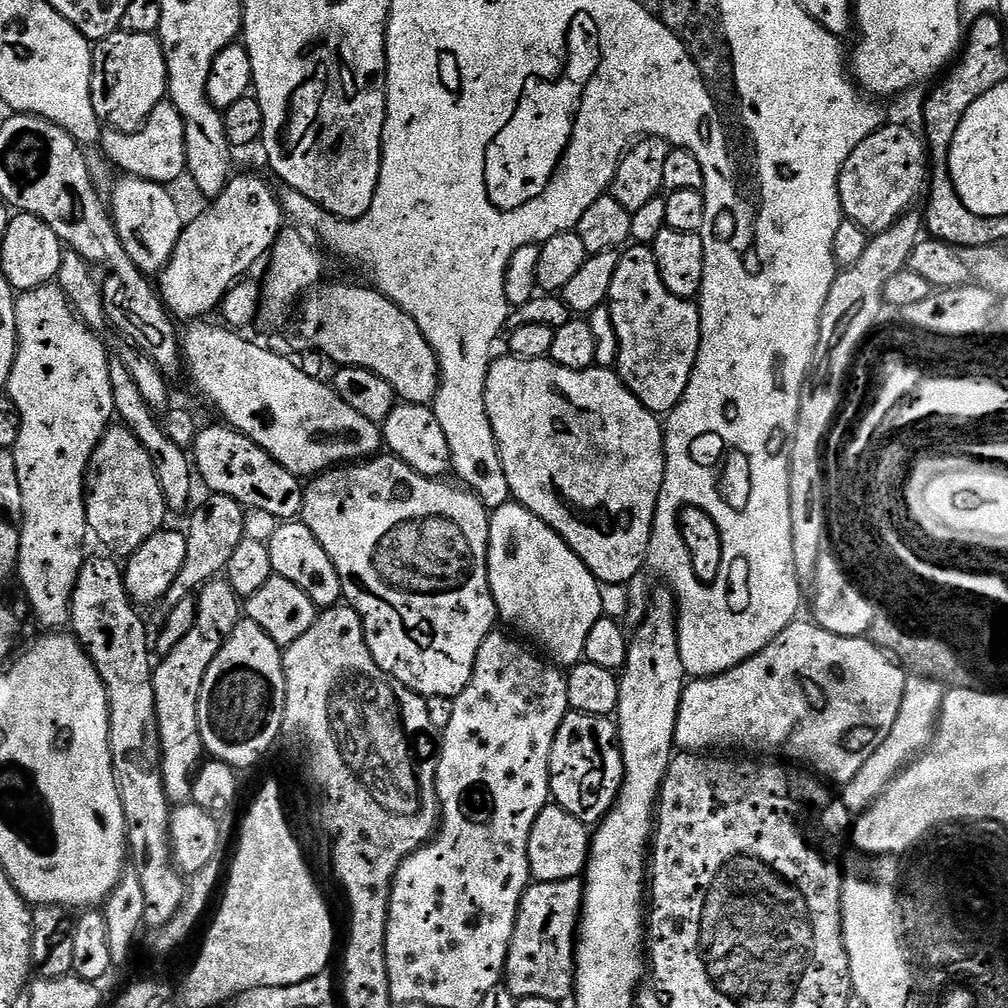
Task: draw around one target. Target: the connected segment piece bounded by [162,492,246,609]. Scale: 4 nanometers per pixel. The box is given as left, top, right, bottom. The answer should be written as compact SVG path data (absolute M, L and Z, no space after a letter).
M221 492L208 494L205 497L204 505L193 514L192 521L189 522L188 528L186 527L188 538L186 562L182 566L178 578L174 578L174 586L170 586L170 590L164 595L162 604L165 609L178 606L178 602L199 593L209 580L217 579L227 569L234 550L238 550L238 546L246 539L244 505Z

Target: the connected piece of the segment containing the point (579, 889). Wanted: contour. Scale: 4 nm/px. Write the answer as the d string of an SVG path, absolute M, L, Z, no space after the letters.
M579 879L563 880L562 882L546 882L538 884L529 883L528 889L522 894L520 905L518 906L518 914L516 915L516 925L514 926L514 934L510 938L510 946L508 947L508 957L504 963L504 979L503 987L510 990L510 994L517 1000L525 1000L526 998L546 998L547 1000L567 1001L567 996L571 997L574 992L574 981L576 978L576 933L580 923L580 910L584 906L584 885Z

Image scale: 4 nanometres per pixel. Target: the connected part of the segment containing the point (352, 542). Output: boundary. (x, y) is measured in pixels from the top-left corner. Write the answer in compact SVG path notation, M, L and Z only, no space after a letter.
M377 454L371 458L365 459L363 462L349 462L343 466L329 468L328 471L319 473L307 481L304 490L304 505L300 511L302 522L314 534L314 538L318 538L318 542L322 542L322 550L326 550L326 554L330 554L330 562L334 562L334 570L338 570L338 578L340 579L340 595L343 603L347 607L353 608L362 618L364 623L364 637L366 638L366 646L370 650L370 654L374 658L374 662L378 662L378 666L386 673L394 677L398 682L402 682L410 689L411 692L417 692L420 696L425 698L433 698L432 696L449 696L455 698L460 695L462 690L466 690L466 686L472 677L472 671L476 665L478 658L478 650L482 646L482 642L487 638L491 632L497 627L498 613L496 610L496 603L492 597L490 590L490 582L488 581L488 521L490 519L489 509L485 508L482 501L476 497L470 490L465 490L463 487L455 486L451 488L450 485L444 484L443 479L431 480L422 474L418 474L410 466L406 466L406 462L399 460L397 456L391 454Z

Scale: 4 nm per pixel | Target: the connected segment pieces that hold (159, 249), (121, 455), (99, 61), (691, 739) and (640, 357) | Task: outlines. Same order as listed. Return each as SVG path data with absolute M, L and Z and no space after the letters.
M125 175L120 179L124 180L118 181L112 192L110 215L122 238L122 246L126 246L126 254L130 254L130 258L145 274L159 274L172 256L180 231L186 223L185 217L180 217L180 208L165 185L140 180L137 176Z
M109 427L100 439L84 475L84 505L91 535L97 536L109 553L117 552L112 554L120 558L131 556L146 538L165 527L168 503L162 498L154 462L150 462L150 454L142 450L138 438L127 427Z
M117 30L92 50L92 81L94 110L101 125L117 132L136 132L150 118L154 106L168 94L166 58L159 39L150 34L130 34Z
M800 618L746 662L717 676L689 679L678 706L674 744L677 749L697 754L716 750L712 748L749 748L752 752L776 752L781 748L790 759L809 764L804 766L825 781L833 780L837 786L843 786L866 766L870 754L874 754L874 750L886 742L886 734L894 730L904 697L905 679L905 669L871 640L839 636Z
M633 243L620 252L614 282L606 306L618 336L614 371L646 406L646 410L667 414L678 406L700 349L700 310L691 299L670 294L660 277L651 247Z

